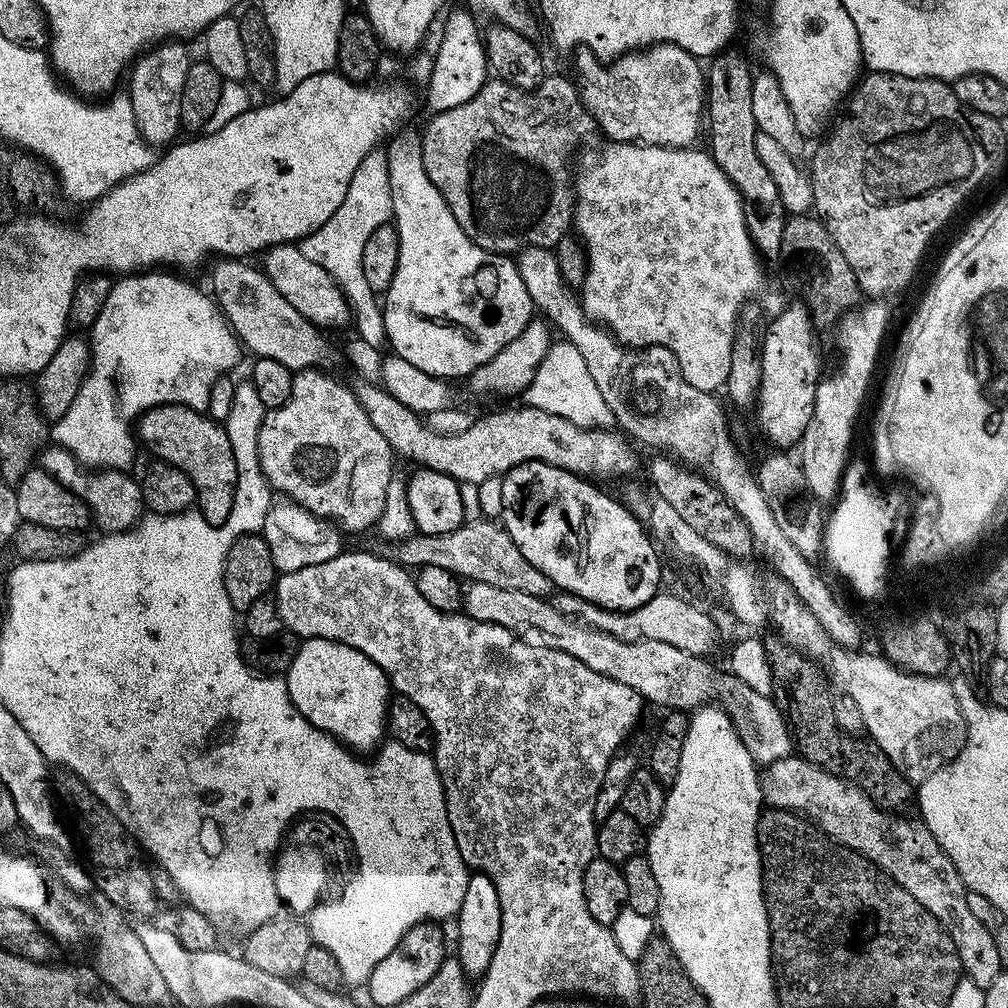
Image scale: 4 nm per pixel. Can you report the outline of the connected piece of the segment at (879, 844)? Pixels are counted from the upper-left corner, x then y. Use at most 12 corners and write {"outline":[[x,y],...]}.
{"outline":[[799,754],[763,769],[807,818],[914,894],[986,990],[1005,965],[923,822]]}

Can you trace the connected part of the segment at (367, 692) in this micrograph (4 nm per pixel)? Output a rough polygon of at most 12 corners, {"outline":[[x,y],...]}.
{"outline":[[304,640],[286,679],[302,718],[368,754],[388,676],[337,640]]}

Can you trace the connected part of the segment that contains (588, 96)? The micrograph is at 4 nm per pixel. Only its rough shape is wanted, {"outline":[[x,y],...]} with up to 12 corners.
{"outline":[[676,44],[608,63],[577,51],[580,99],[609,141],[687,148],[706,72]]}

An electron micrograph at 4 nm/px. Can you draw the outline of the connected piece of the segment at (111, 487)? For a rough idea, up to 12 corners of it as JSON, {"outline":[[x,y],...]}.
{"outline":[[59,446],[38,464],[88,507],[101,533],[145,511],[127,471],[89,470]]}

